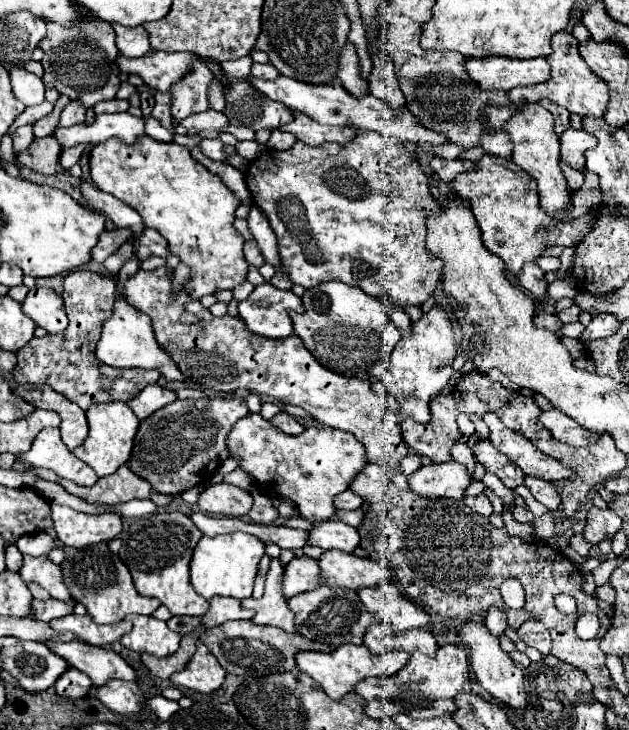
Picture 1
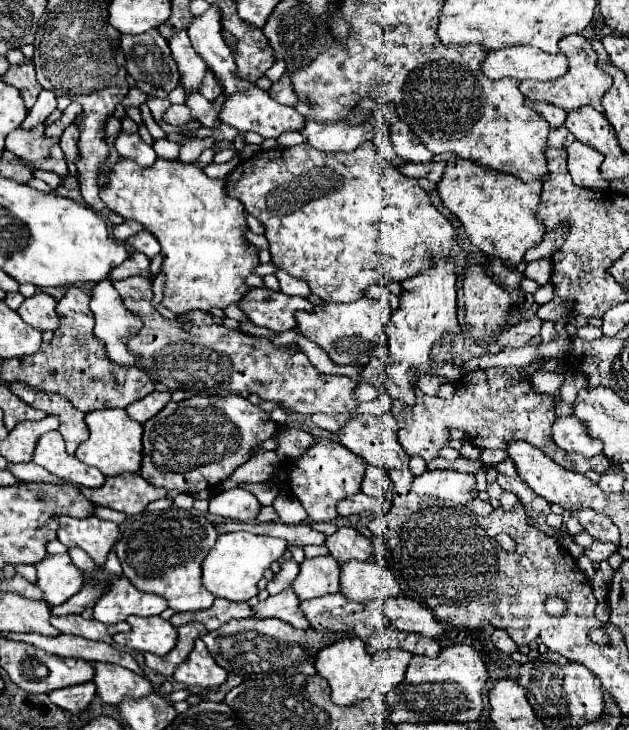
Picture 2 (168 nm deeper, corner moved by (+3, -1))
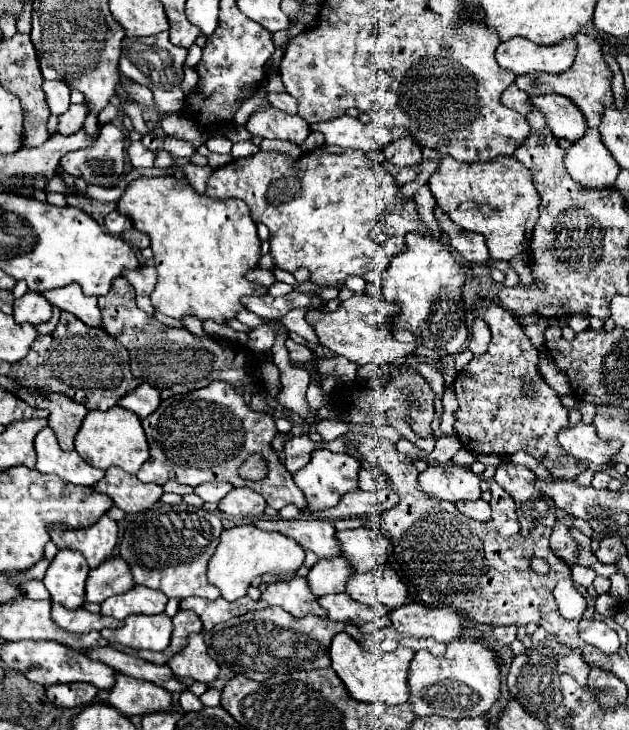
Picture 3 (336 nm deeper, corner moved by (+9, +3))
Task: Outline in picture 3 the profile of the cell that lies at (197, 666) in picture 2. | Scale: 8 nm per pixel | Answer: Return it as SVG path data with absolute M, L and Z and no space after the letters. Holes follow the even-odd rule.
M189 634L189 644L169 660L169 668L177 676L191 676L193 680L205 684L211 684L219 676L219 666L213 658L209 658L201 634Z

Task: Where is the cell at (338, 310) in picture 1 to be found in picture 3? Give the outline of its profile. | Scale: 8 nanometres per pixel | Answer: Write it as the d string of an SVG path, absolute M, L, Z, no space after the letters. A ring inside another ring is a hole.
M355 294L349 300L343 300L335 312L323 312L323 310L307 310L305 320L313 326L319 344L327 346L339 356L345 356L347 360L355 362L357 366L365 364L389 364L397 358L405 358L413 352L413 346L401 344L395 338L391 338L389 326L385 326L385 318L395 316L399 312L399 306L395 302L377 300L369 294Z

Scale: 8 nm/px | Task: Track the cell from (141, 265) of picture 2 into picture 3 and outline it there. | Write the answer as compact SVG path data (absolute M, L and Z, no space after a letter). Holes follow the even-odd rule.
M139 266L137 270L125 270L123 276L131 282L131 286L137 292L137 306L151 316L155 312L155 308L151 306L151 300L149 300L151 292L155 288L155 282L157 282L155 266Z

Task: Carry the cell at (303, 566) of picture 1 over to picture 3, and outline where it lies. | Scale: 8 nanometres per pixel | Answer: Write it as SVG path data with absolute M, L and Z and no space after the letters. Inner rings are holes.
M325 558L319 560L307 574L307 584L309 590L315 596L325 596L325 594L335 594L343 592L347 578L355 572L355 568L343 558Z

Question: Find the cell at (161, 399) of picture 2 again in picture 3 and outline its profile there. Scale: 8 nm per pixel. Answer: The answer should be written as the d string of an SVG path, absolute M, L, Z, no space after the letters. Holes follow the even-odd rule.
M139 384L137 390L131 390L129 394L125 394L119 400L119 406L125 410L135 412L141 420L147 418L149 414L153 414L161 404L161 396L157 392L157 388L149 386L149 384Z

